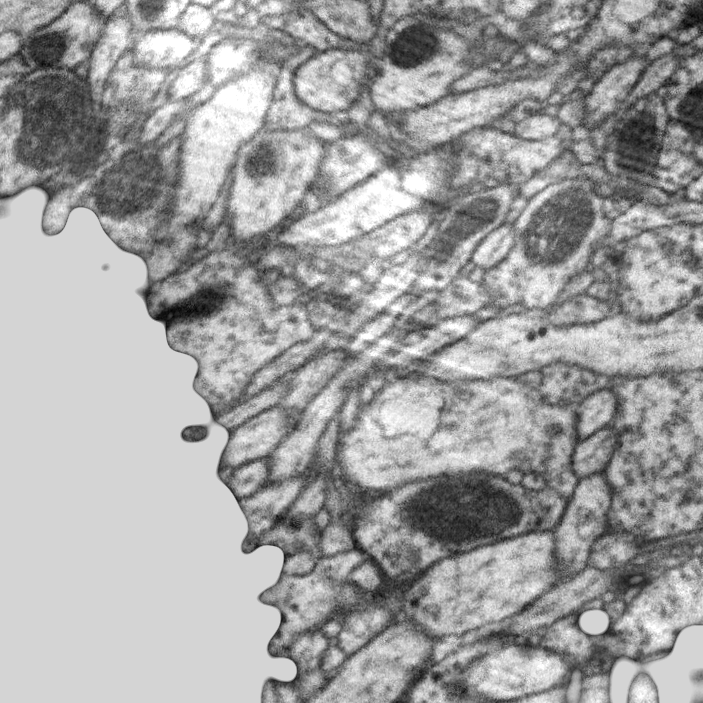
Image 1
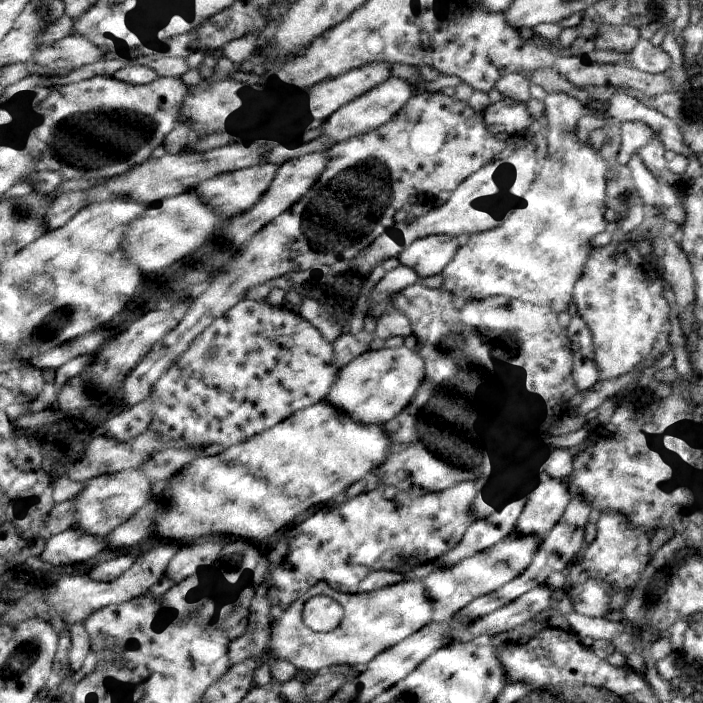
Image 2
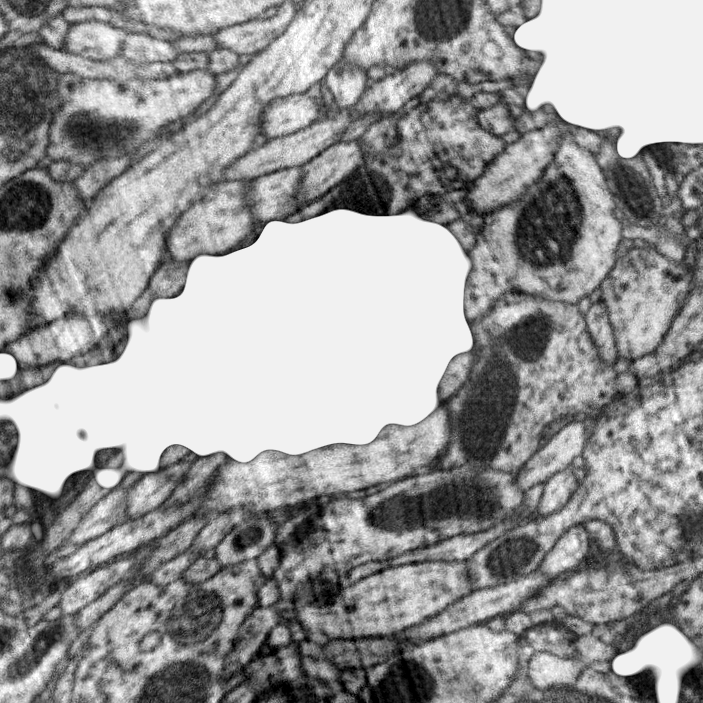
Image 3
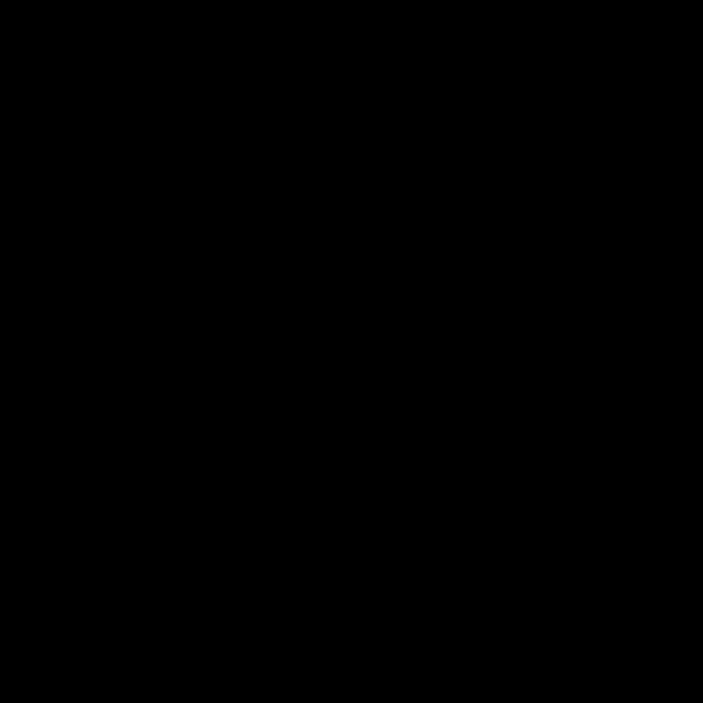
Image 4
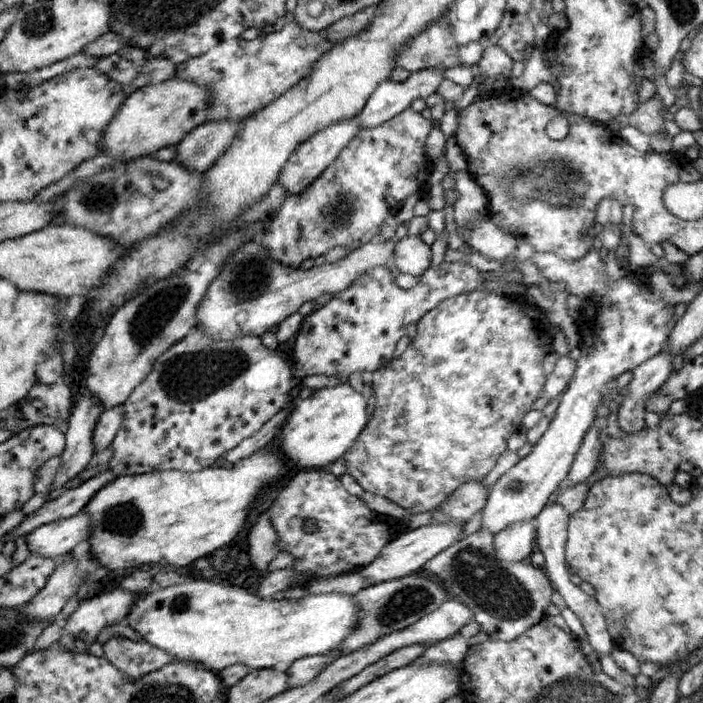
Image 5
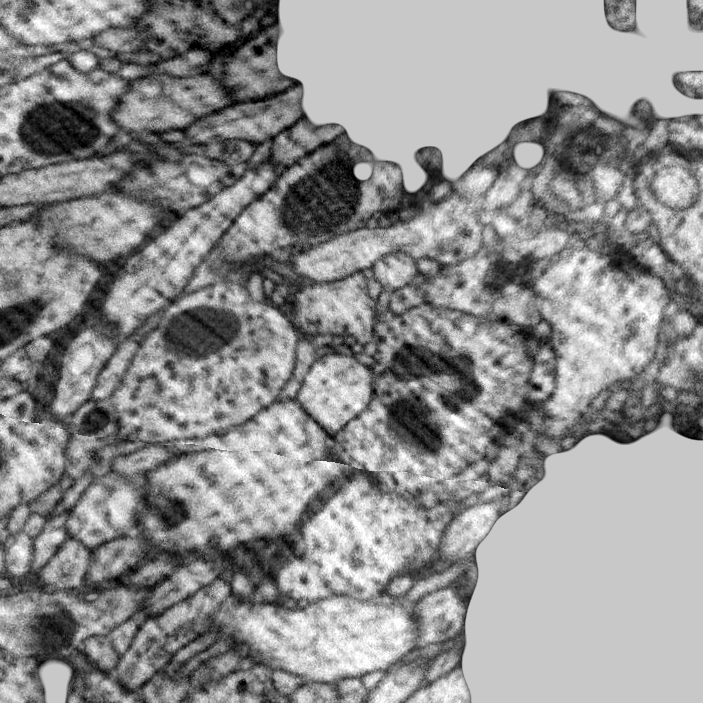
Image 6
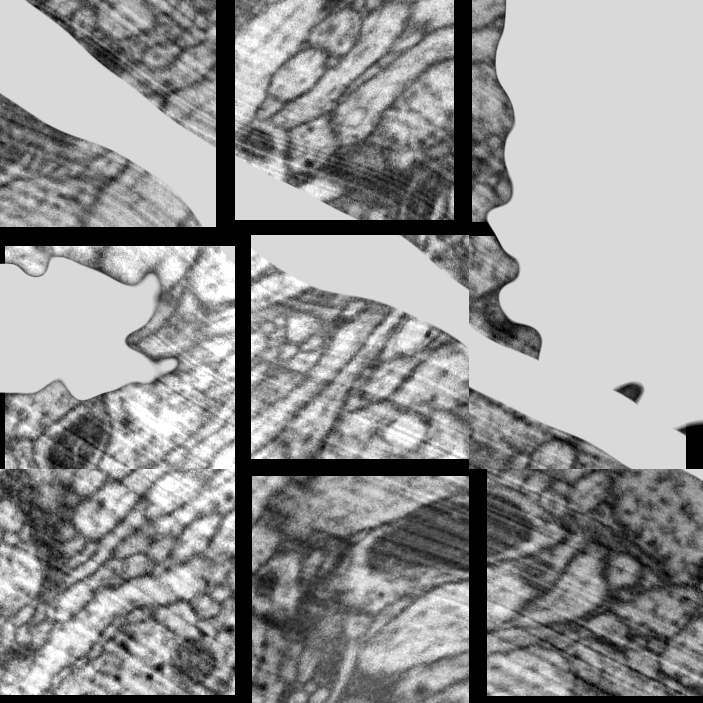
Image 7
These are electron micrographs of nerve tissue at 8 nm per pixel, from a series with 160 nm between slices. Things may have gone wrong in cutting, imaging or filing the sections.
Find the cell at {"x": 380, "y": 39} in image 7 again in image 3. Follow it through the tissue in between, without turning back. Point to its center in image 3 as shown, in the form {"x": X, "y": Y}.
{"x": 298, "y": 150}

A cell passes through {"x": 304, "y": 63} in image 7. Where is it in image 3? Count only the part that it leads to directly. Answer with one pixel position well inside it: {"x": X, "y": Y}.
{"x": 294, "y": 113}

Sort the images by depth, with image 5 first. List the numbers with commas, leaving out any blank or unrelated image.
5, 6, 2, 3, 7, 1

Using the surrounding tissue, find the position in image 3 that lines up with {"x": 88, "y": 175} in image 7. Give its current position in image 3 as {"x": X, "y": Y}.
{"x": 113, "y": 157}

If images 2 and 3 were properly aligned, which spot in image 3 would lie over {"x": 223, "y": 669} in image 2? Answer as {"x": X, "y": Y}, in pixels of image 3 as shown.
{"x": 205, "y": 660}

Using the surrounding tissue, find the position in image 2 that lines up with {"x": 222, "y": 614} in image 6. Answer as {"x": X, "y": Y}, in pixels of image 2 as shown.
{"x": 196, "y": 614}

